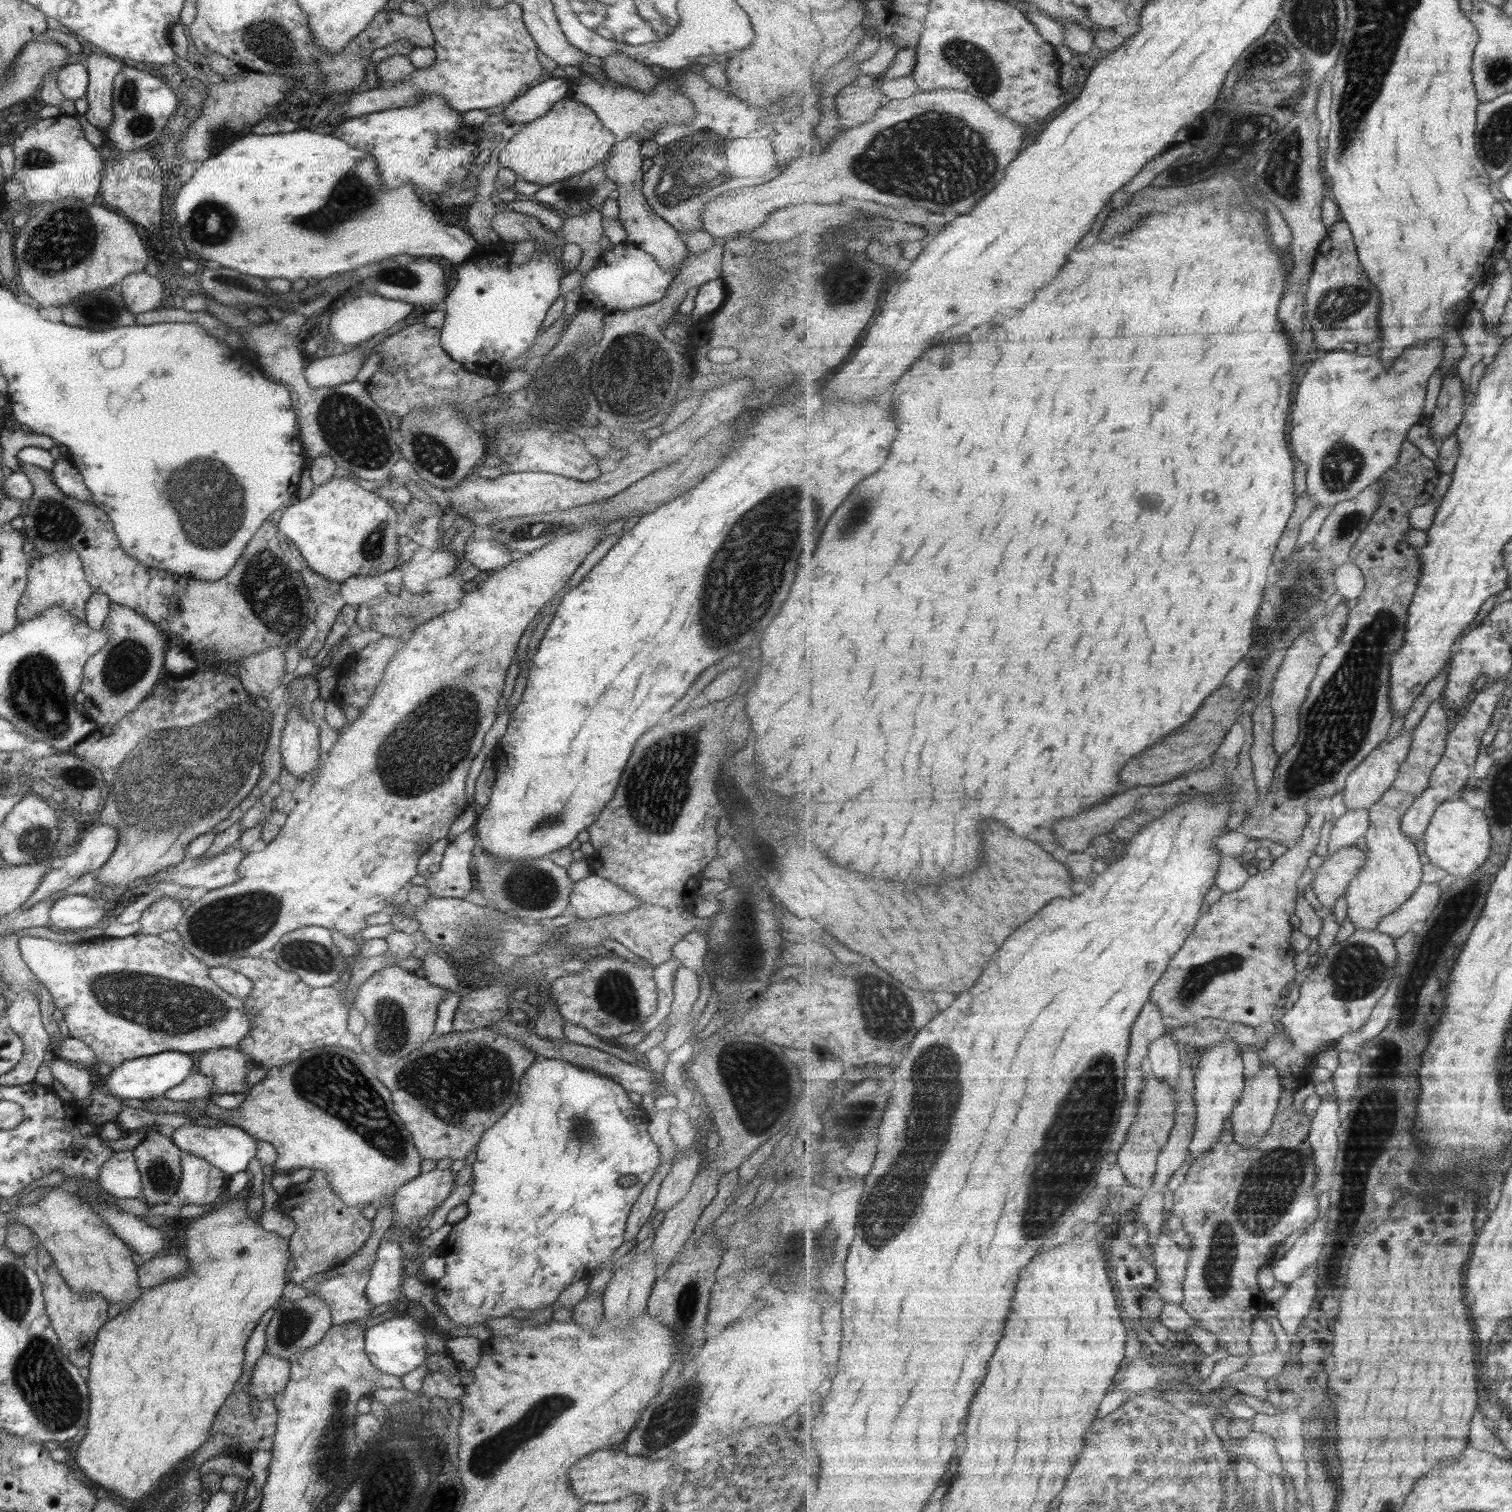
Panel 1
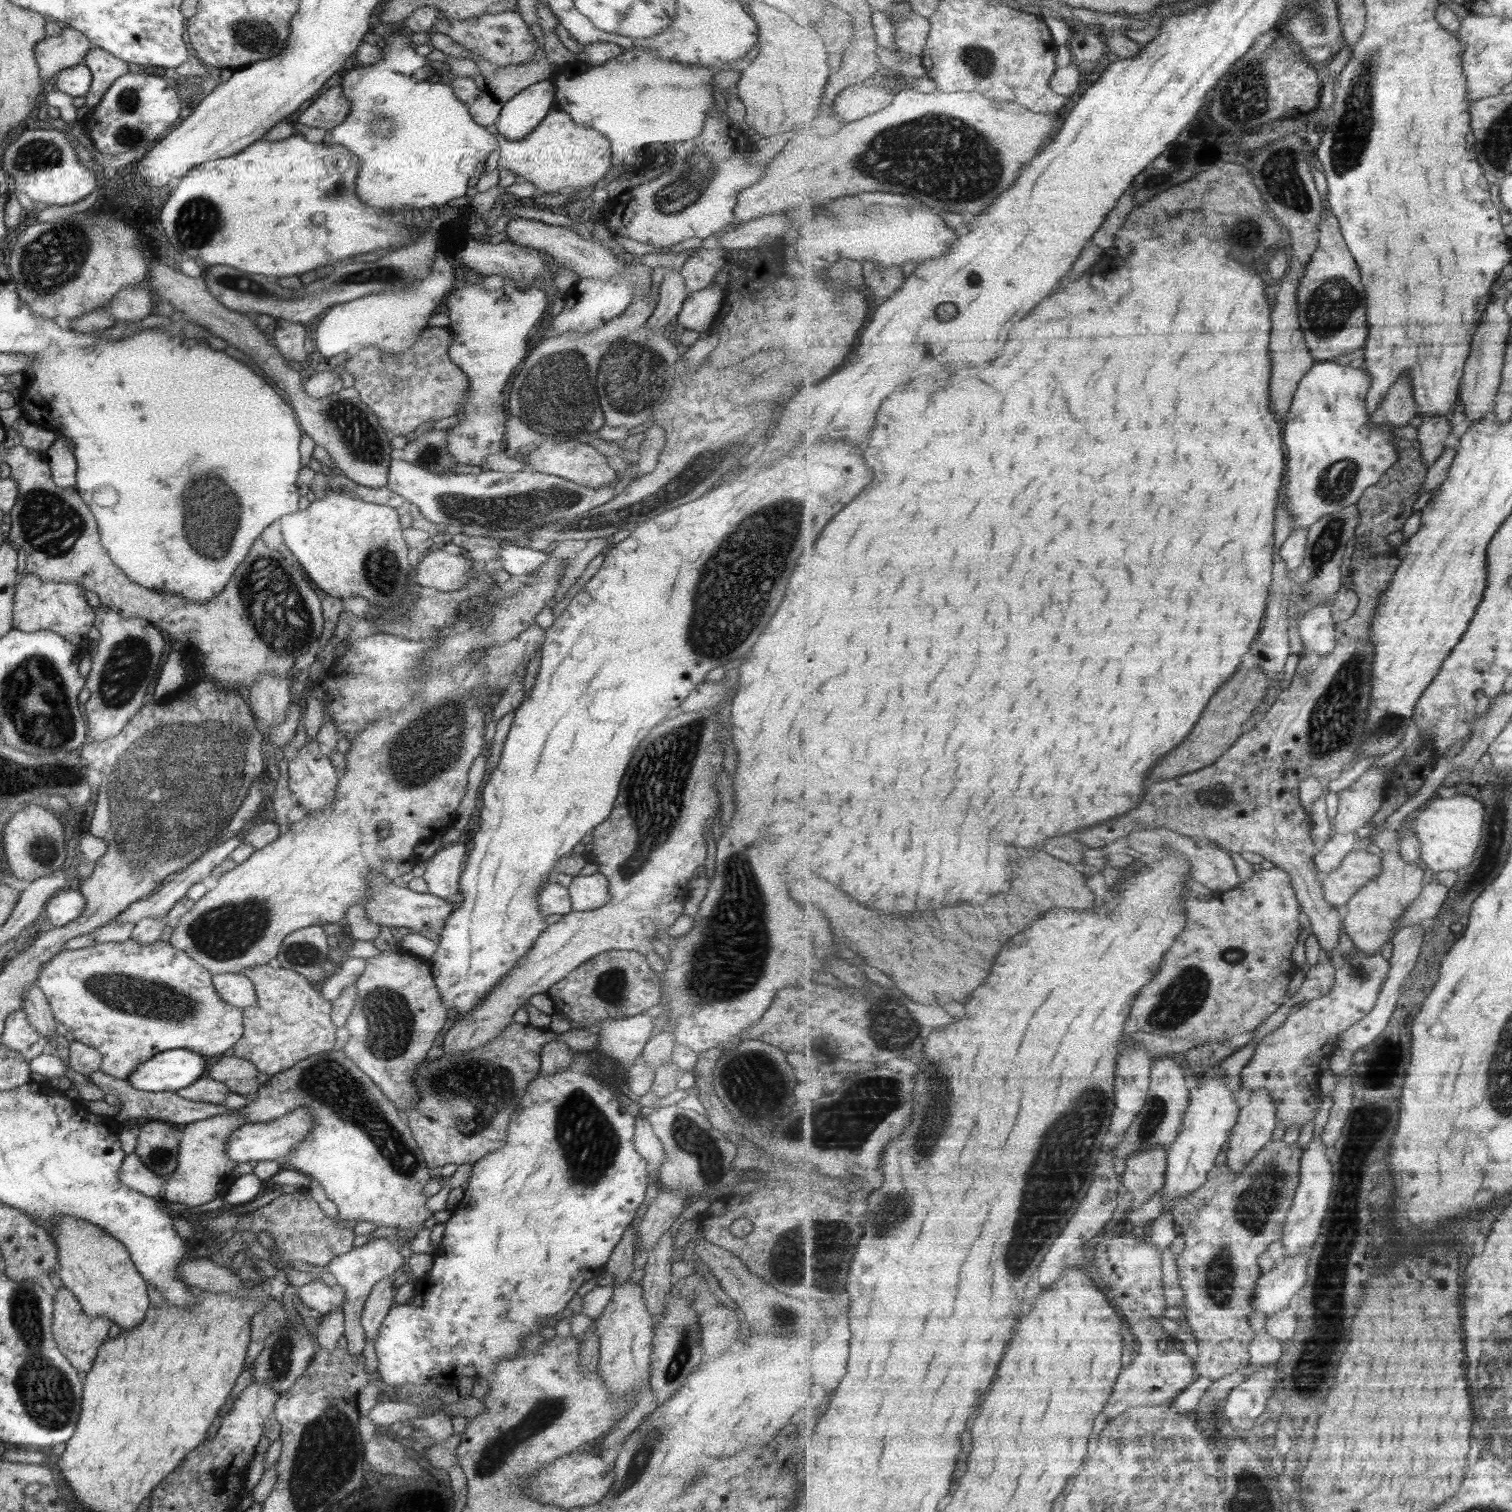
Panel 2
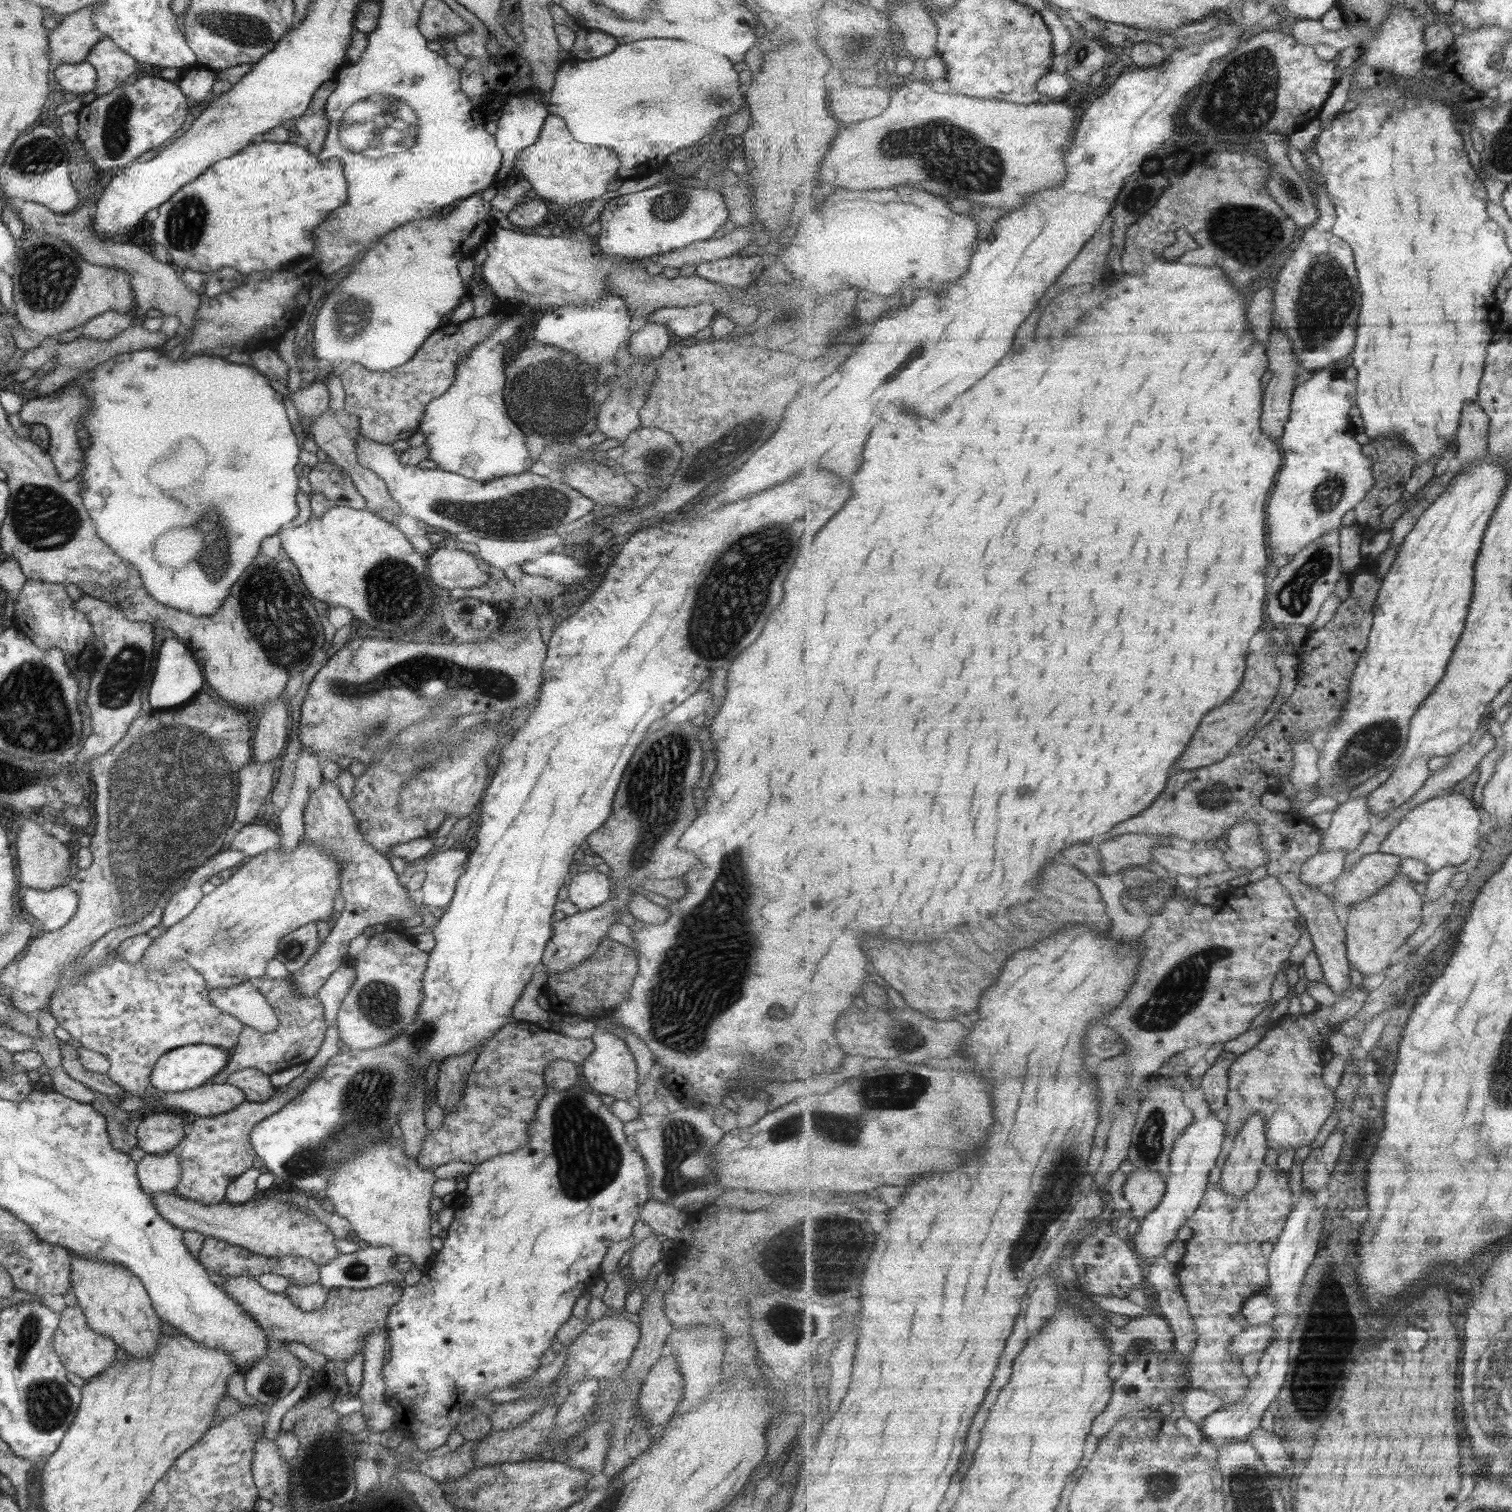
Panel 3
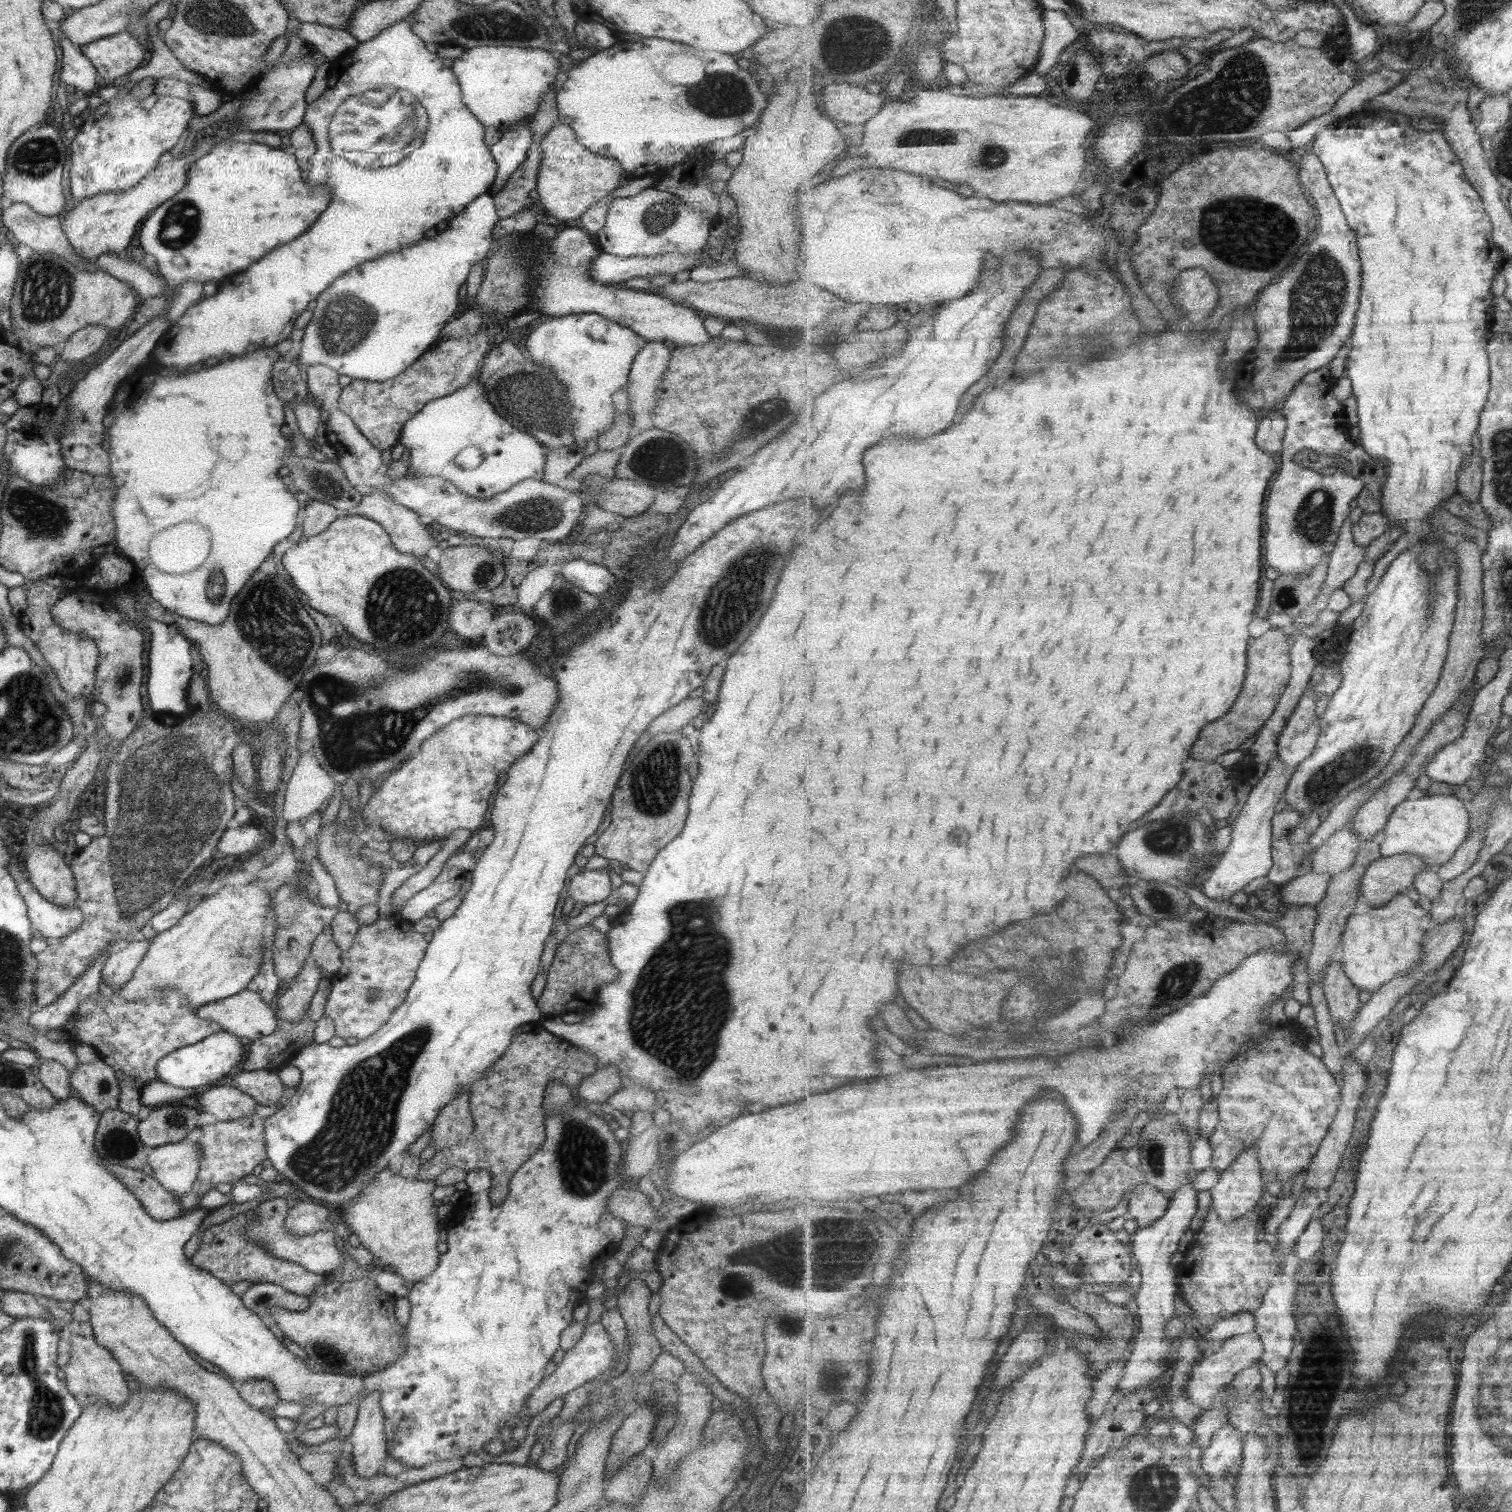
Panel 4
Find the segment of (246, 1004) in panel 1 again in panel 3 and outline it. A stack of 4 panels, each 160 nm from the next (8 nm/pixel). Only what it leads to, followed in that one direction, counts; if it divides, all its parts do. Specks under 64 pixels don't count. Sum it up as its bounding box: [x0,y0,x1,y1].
[204,975,327,1084]

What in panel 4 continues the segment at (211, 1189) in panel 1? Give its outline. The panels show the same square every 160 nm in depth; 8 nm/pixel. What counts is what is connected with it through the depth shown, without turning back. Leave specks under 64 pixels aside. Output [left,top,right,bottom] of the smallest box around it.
[179,1102,283,1210]

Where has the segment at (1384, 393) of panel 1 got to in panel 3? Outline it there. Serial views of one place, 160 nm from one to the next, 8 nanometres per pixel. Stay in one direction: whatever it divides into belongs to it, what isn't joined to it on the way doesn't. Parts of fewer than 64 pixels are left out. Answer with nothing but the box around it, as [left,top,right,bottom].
[1267,367,1376,556]

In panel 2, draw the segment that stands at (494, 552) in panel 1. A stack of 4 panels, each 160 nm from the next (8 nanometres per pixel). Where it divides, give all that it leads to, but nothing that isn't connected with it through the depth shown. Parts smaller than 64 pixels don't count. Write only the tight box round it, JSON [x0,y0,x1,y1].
[496,544,548,576]

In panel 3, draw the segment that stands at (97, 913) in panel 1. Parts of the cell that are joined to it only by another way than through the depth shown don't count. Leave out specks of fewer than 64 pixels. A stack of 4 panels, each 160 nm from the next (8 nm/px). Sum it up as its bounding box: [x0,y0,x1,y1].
[17,884,77,933]

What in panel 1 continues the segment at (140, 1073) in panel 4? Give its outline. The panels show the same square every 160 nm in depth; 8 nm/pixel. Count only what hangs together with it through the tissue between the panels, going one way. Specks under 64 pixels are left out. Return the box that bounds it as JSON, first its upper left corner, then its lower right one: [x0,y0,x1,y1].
[18,933,250,1068]

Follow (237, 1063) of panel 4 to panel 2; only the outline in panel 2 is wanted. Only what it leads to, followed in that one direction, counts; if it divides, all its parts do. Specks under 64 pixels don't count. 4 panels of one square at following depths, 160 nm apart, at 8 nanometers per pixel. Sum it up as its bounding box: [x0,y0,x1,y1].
[127,1049,207,1092]

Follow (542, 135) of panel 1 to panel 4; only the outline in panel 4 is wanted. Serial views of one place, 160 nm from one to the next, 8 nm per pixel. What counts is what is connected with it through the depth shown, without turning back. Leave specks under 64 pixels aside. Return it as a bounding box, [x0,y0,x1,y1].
[536,124,624,220]

